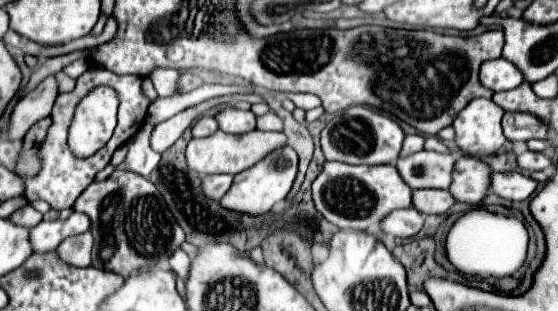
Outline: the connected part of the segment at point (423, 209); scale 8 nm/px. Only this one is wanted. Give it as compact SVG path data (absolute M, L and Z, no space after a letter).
M413 190L411 198L413 208L421 214L443 214L455 204L449 190Z

